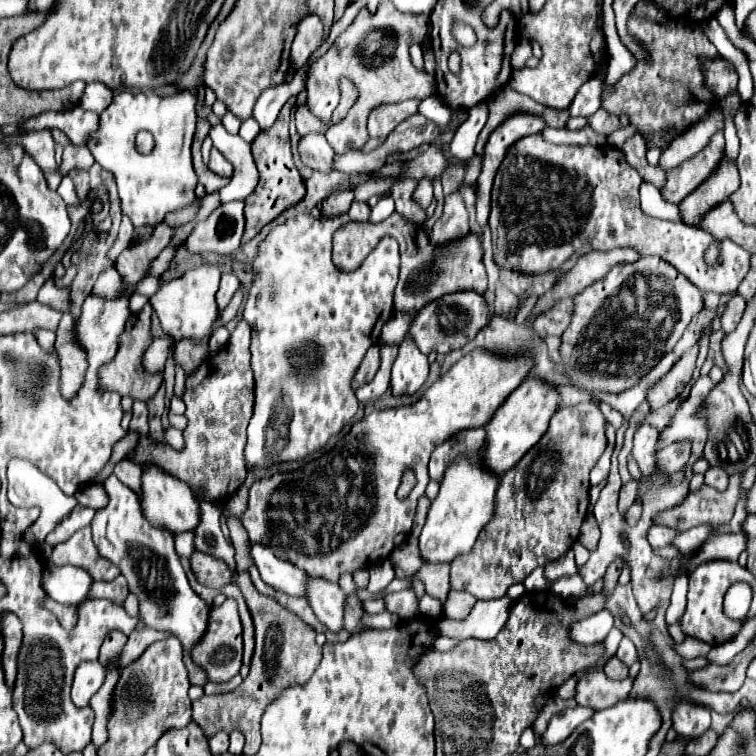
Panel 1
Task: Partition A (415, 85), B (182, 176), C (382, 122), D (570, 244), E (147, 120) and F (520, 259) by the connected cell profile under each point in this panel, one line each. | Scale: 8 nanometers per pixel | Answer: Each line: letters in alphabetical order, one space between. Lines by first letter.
A
B E
C
D F

